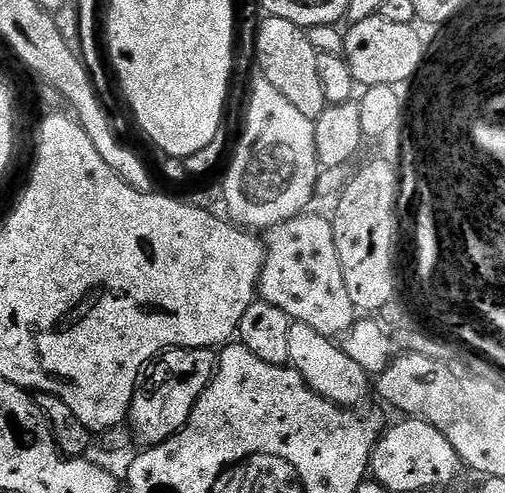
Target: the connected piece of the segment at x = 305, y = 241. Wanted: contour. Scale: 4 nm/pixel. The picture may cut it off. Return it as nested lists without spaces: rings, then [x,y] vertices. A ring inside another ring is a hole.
[[[305,211],[299,217],[267,230],[268,241],[266,240],[264,251],[264,266],[260,272],[258,297],[266,303],[274,303],[274,307],[282,307],[282,311],[286,311],[293,322],[301,321],[306,323],[306,327],[314,327],[314,331],[322,335],[340,339],[356,324],[358,310],[350,301],[350,294],[346,289],[346,278],[342,263],[339,262],[338,247],[335,246],[332,222],[327,216],[319,217],[312,212]]]

